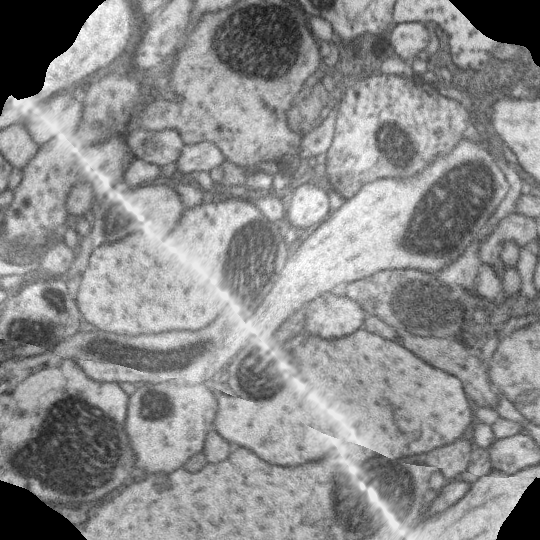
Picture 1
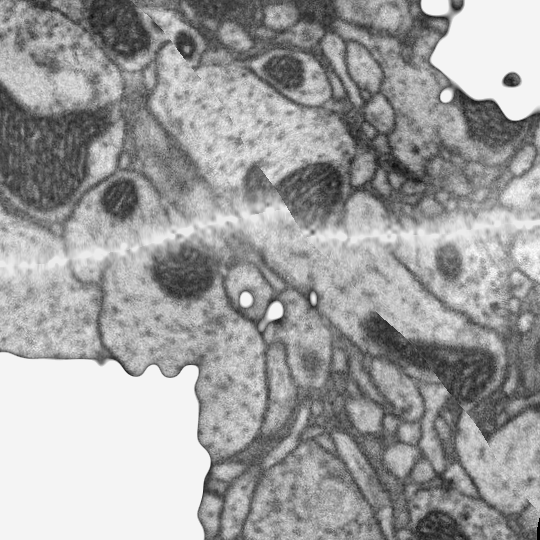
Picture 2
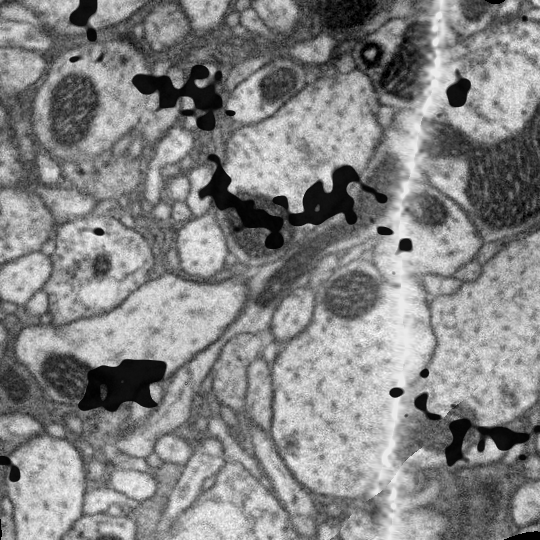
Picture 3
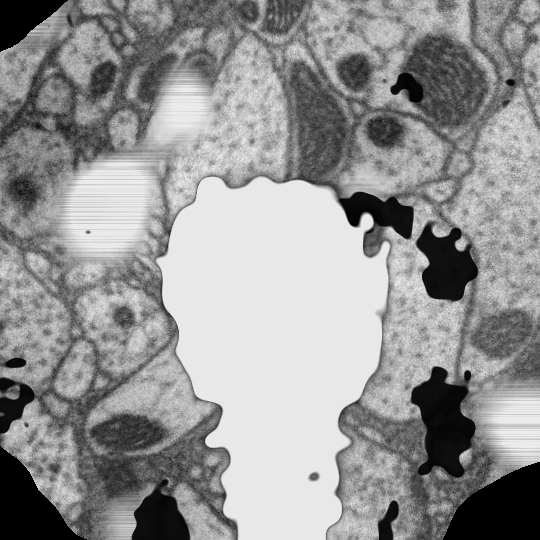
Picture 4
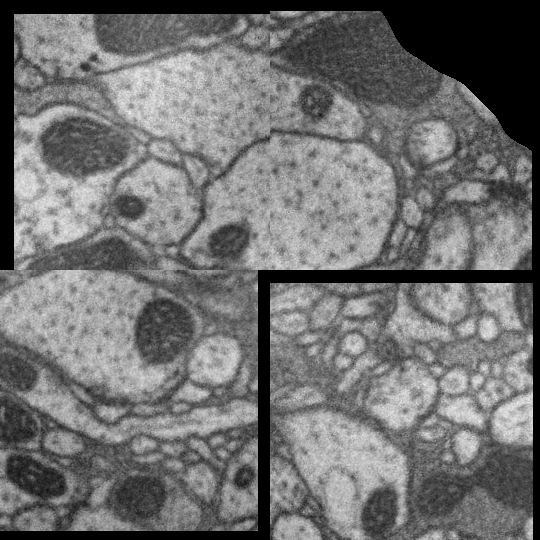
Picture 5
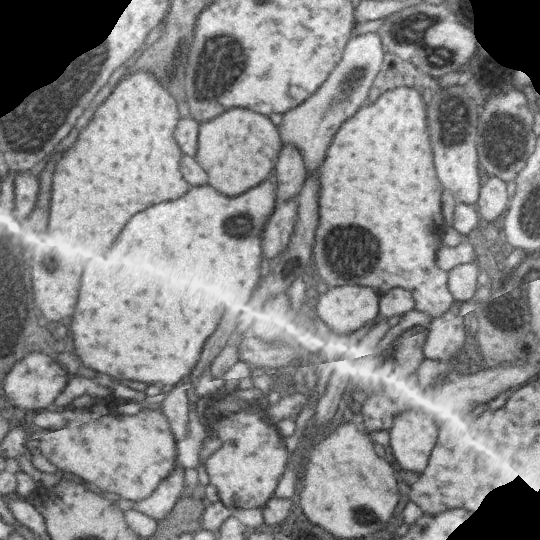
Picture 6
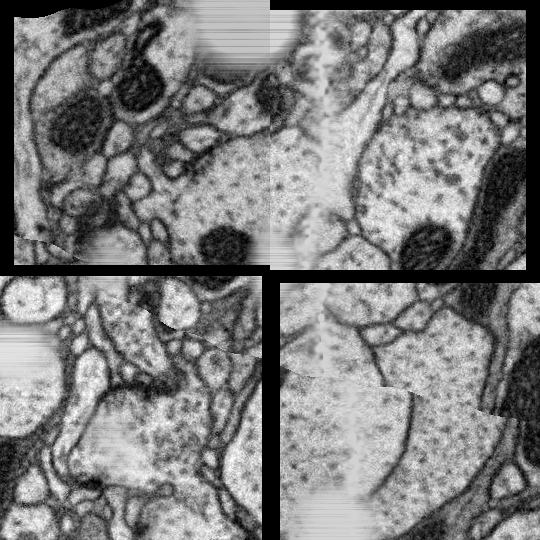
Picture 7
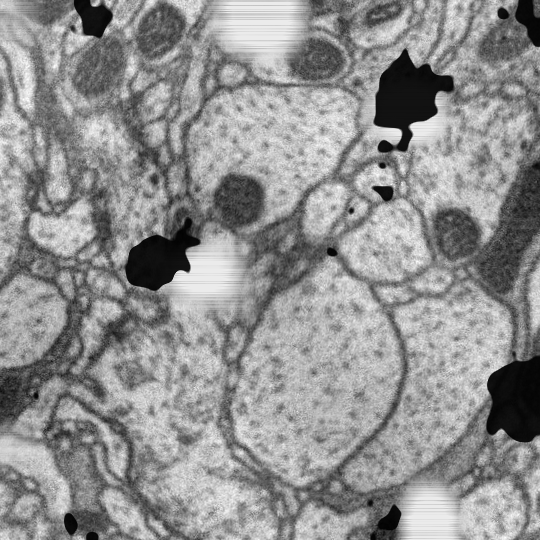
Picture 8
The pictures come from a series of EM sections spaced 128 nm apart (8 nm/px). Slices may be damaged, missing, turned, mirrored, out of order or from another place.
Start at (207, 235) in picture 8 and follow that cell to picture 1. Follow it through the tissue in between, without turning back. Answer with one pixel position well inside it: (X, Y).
(307, 208)

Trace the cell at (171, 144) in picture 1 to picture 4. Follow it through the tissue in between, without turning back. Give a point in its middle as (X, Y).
(123, 129)

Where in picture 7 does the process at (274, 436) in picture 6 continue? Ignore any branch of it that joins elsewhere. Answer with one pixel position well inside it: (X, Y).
(142, 438)

